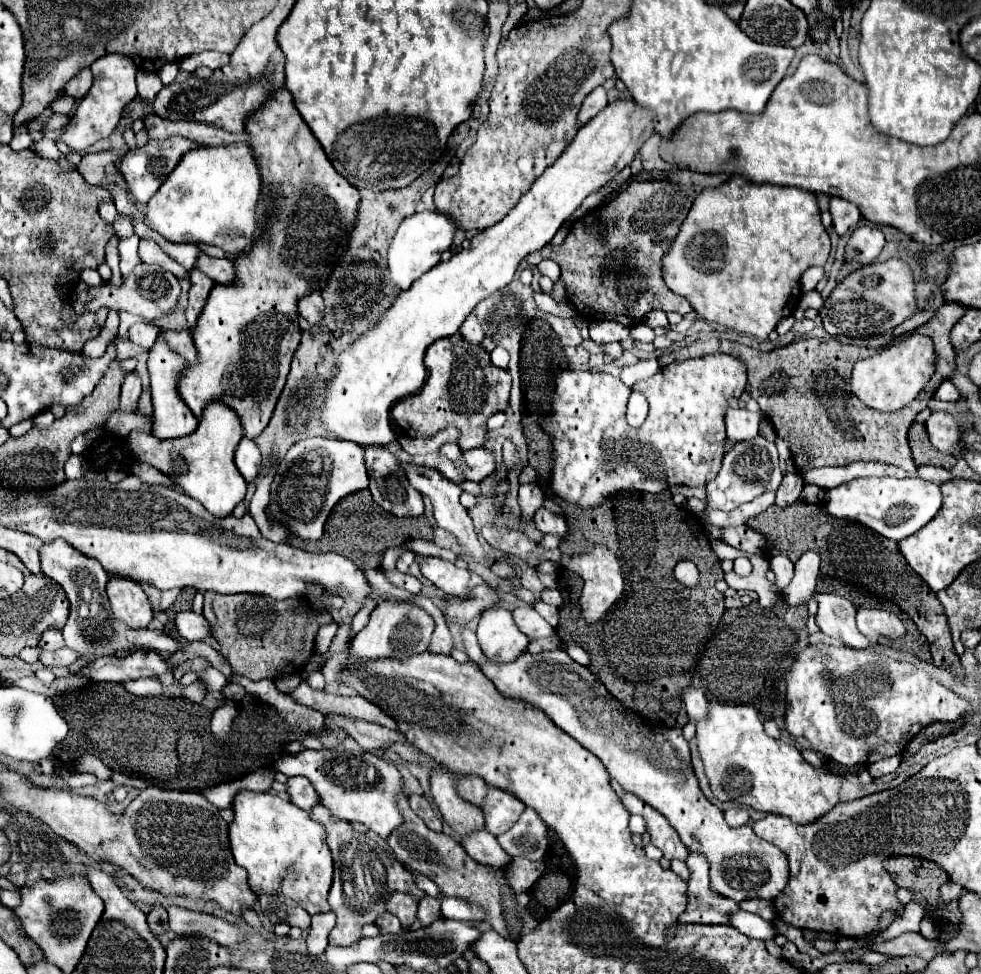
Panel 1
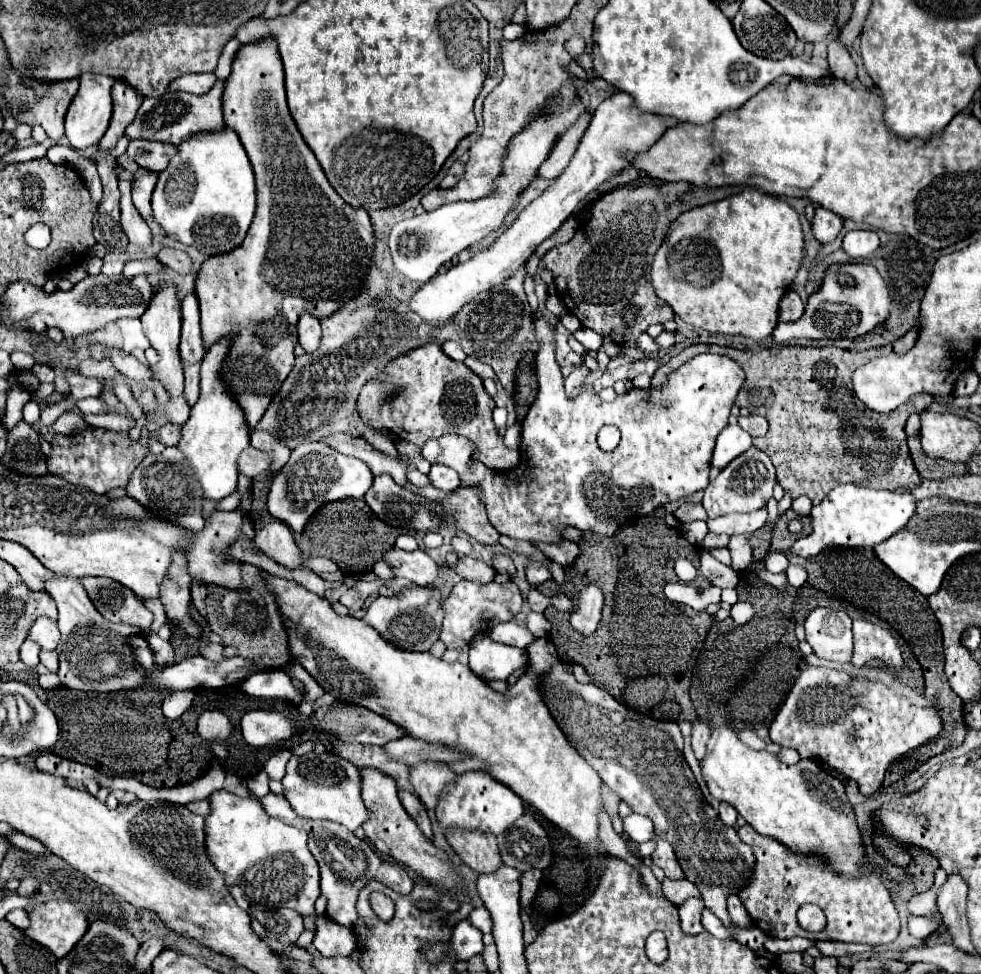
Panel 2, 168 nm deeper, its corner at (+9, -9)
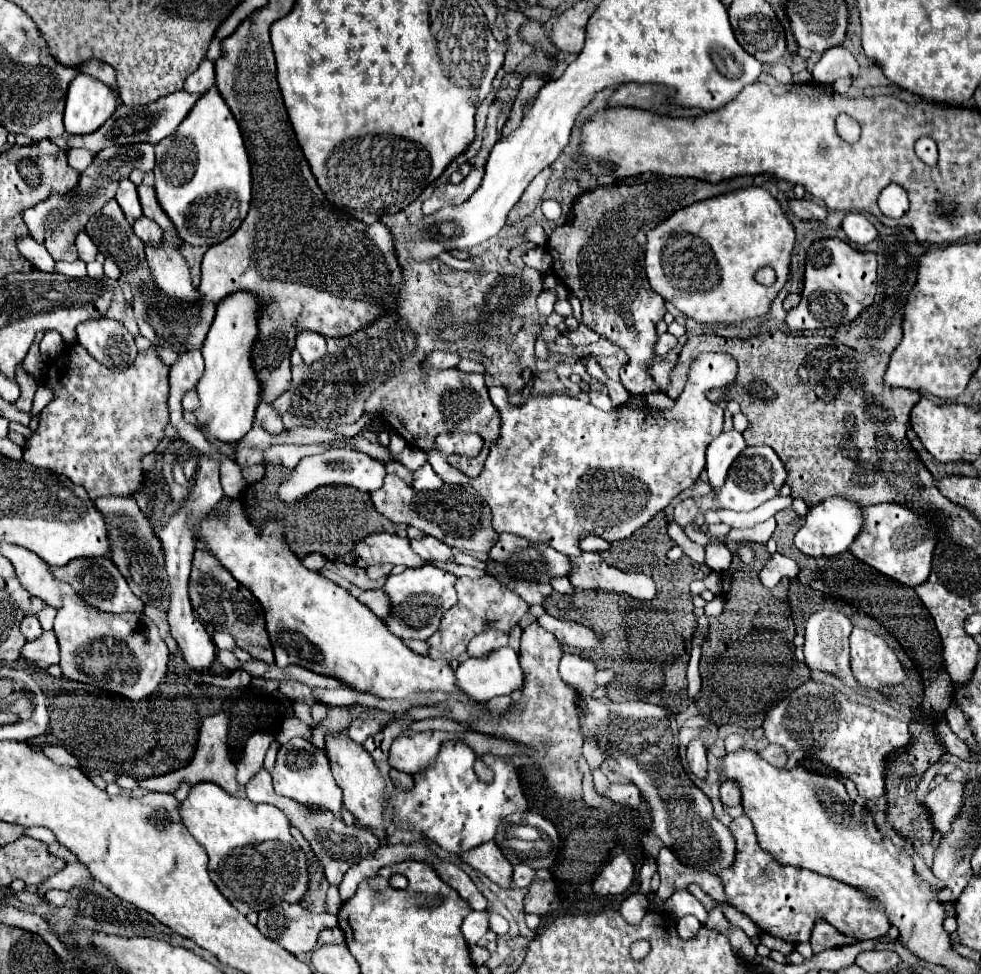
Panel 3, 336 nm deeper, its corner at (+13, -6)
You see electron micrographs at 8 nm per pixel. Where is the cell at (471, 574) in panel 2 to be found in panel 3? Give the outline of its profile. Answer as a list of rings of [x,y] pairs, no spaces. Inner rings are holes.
[[[423,535],[423,537],[413,537],[411,541],[411,549],[425,559],[427,563],[435,563],[435,561],[451,561],[451,547],[447,547],[443,541],[439,541],[437,537],[431,535]]]

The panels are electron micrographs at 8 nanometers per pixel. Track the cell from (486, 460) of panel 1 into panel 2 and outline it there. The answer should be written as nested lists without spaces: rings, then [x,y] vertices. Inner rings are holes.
[[[433,464],[431,472],[429,472],[429,478],[431,478],[435,488],[447,490],[447,492],[455,492],[459,488],[459,484],[461,484],[459,474],[453,468],[445,466],[445,464]]]

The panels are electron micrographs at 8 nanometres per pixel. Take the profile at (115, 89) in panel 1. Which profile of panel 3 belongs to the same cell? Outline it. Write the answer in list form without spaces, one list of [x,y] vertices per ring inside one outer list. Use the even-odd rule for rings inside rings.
[[[79,73],[67,91],[65,105],[65,131],[71,135],[87,135],[97,131],[117,109],[119,93],[93,79]]]

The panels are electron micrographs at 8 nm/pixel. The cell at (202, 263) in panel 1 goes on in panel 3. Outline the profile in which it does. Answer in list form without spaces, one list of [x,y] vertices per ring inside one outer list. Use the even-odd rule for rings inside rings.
[[[139,217],[139,219],[135,219],[135,223],[133,223],[133,229],[135,229],[135,235],[143,241],[143,243],[159,243],[161,241],[161,237],[163,237],[163,231],[159,231],[159,227],[157,227],[157,223],[153,221],[153,219],[149,219],[149,217]]]

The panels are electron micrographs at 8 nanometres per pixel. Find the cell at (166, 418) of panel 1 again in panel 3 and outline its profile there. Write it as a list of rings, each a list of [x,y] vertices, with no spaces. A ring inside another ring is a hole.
[[[161,239],[159,245],[145,245],[145,255],[157,287],[173,299],[199,299],[199,291],[191,283],[189,265],[175,245]]]

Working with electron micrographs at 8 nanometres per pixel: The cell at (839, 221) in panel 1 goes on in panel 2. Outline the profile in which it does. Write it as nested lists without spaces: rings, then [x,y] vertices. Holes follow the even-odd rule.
[[[817,208],[815,210],[815,220],[811,222],[811,228],[813,228],[813,234],[815,238],[821,242],[821,244],[827,244],[827,242],[833,242],[837,238],[837,234],[841,232],[843,228],[843,218],[829,212],[827,208]]]

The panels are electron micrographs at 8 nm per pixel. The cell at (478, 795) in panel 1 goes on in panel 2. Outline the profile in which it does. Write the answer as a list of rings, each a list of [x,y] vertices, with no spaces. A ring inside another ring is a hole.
[[[419,762],[409,768],[409,780],[423,800],[423,804],[431,810],[435,810],[441,792],[455,782],[455,772],[451,772],[445,764],[441,762]]]

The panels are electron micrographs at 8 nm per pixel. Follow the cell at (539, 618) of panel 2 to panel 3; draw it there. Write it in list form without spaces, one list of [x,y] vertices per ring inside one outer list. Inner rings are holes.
[[[541,615],[539,623],[551,631],[561,643],[569,645],[569,647],[577,647],[577,649],[595,649],[601,645],[601,639],[585,625],[575,623],[575,621],[559,621],[551,615]]]

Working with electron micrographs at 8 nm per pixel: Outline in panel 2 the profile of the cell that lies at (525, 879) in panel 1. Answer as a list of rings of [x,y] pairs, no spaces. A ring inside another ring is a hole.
[[[527,870],[521,874],[521,906],[529,906],[537,894],[541,870]]]

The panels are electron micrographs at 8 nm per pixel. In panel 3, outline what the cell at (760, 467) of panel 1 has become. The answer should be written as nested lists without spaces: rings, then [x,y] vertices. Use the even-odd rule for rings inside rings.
[[[769,445],[747,447],[743,455],[739,455],[739,459],[735,459],[735,463],[731,465],[727,483],[717,491],[719,507],[733,511],[751,511],[761,503],[769,501],[771,497],[775,497],[779,489],[785,485],[785,479],[787,479],[787,469],[779,459],[779,455],[771,451]]]

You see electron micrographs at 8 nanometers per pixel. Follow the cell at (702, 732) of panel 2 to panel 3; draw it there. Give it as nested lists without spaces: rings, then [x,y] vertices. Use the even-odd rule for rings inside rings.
[[[693,741],[687,747],[687,761],[695,777],[705,779],[707,777],[707,749],[701,741]]]

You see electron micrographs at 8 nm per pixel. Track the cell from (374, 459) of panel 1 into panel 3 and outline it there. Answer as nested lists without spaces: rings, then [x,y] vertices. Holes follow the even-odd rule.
[[[387,475],[383,487],[371,493],[371,499],[375,503],[375,509],[387,515],[387,519],[391,519],[393,523],[413,525],[425,535],[435,535],[437,539],[443,539],[443,543],[455,549],[489,551],[499,539],[499,533],[491,525],[491,511],[487,503],[479,497],[479,493],[471,485],[467,487],[443,485],[437,491],[419,493],[405,485],[397,475]]]

